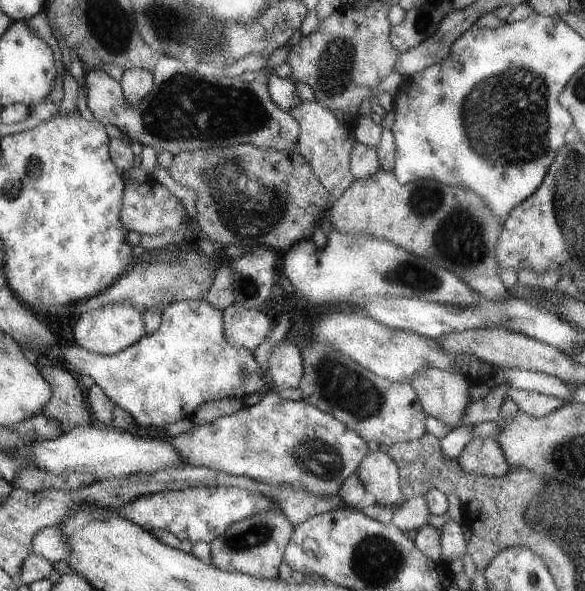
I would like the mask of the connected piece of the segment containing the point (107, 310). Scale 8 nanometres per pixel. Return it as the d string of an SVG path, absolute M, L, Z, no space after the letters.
M107 303L97 309L85 311L71 323L73 343L87 353L97 355L111 355L123 351L146 334L143 329L143 313L141 309L133 309L133 305L125 303Z

